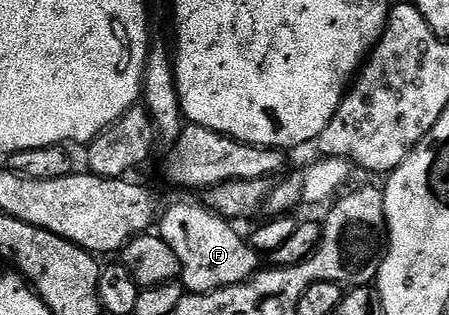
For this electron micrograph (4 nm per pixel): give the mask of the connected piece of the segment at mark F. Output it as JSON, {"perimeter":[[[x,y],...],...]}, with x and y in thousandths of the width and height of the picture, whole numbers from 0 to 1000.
{"perimeter":[[[392,638],[374,667],[363,667],[352,702],[352,749],[379,784],[388,784],[388,810],[396,810],[401,838],[399,889],[410,895],[419,930],[472,930],[481,917],[501,917],[514,905],[535,905],[555,892],[575,863],[575,806],[550,762],[535,756],[535,740],[523,727],[510,692],[474,676],[461,648],[443,651],[437,638]]]}

